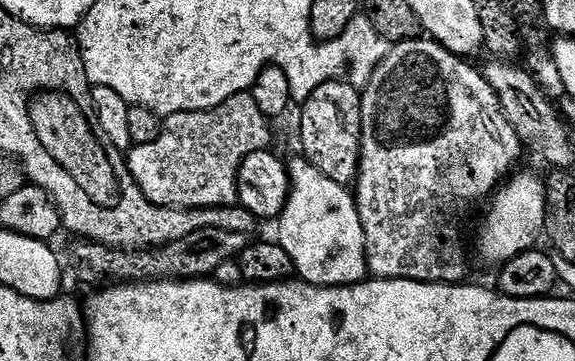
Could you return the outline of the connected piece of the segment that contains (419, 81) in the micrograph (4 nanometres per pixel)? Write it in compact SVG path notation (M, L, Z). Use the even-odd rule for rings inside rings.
M423 37L410 40L408 43L395 44L386 58L380 62L378 69L372 74L372 80L363 88L360 108L362 109L362 141L360 142L360 169L356 173L354 194L358 217L362 221L362 229L366 237L366 253L368 269L378 279L409 279L419 283L454 283L463 284L468 275L468 255L464 252L464 235L456 224L456 215L468 211L472 203L479 199L487 200L497 190L498 185L513 174L516 162L522 154L520 139L504 116L500 108L499 97L488 84L479 70L471 67L471 62L461 56L447 51L441 43Z

